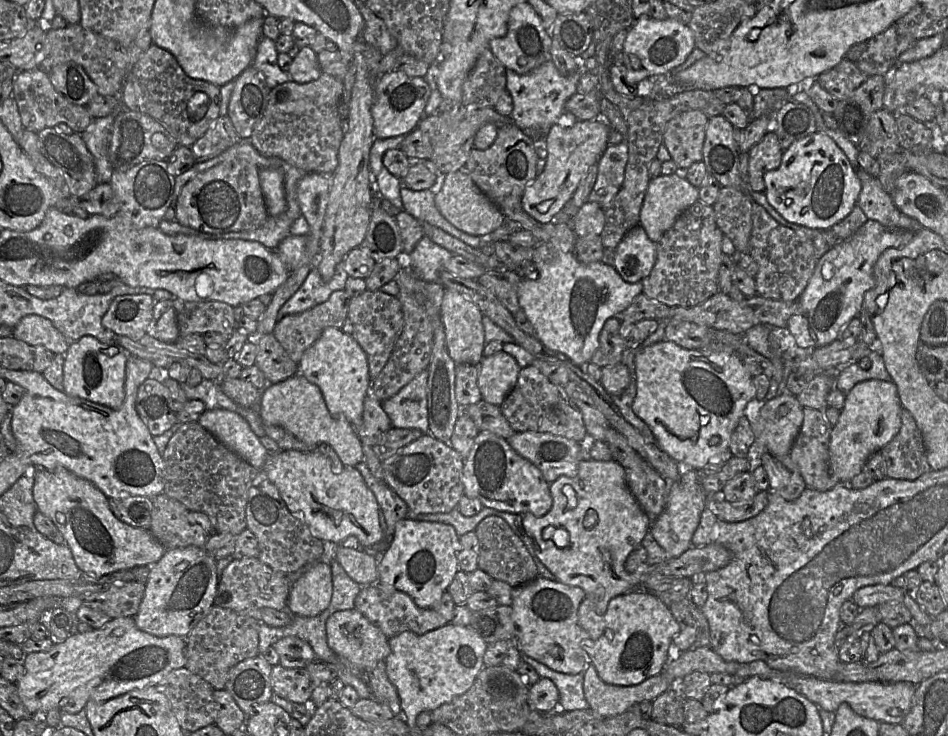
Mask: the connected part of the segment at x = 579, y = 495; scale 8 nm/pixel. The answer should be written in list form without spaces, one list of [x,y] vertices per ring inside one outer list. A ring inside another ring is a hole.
[[[584,458],[579,463],[576,476],[560,476],[550,483],[550,493],[553,503],[548,513],[541,517],[529,512],[520,514],[524,528],[534,541],[540,561],[559,582],[583,589],[592,601],[593,610],[599,615],[606,612],[612,598],[634,590],[652,576],[703,576],[731,561],[730,551],[722,545],[692,545],[678,557],[656,565],[647,566],[643,562],[636,571],[627,572],[625,561],[641,544],[652,518],[630,492],[625,469],[614,459],[599,461]]]

